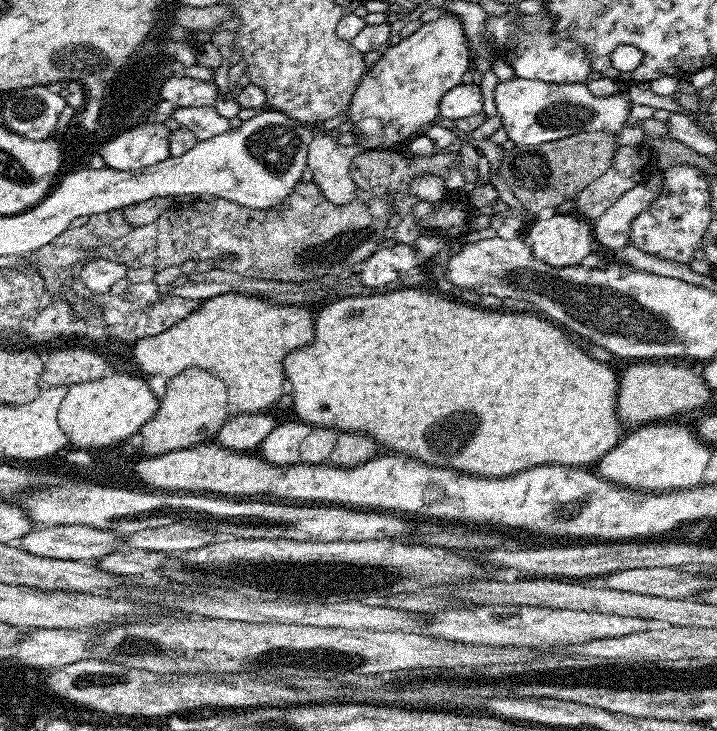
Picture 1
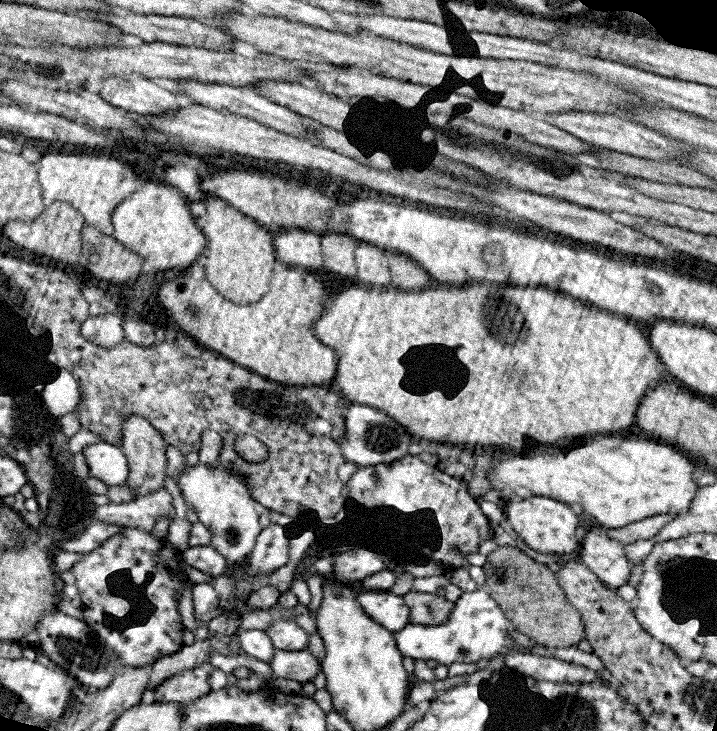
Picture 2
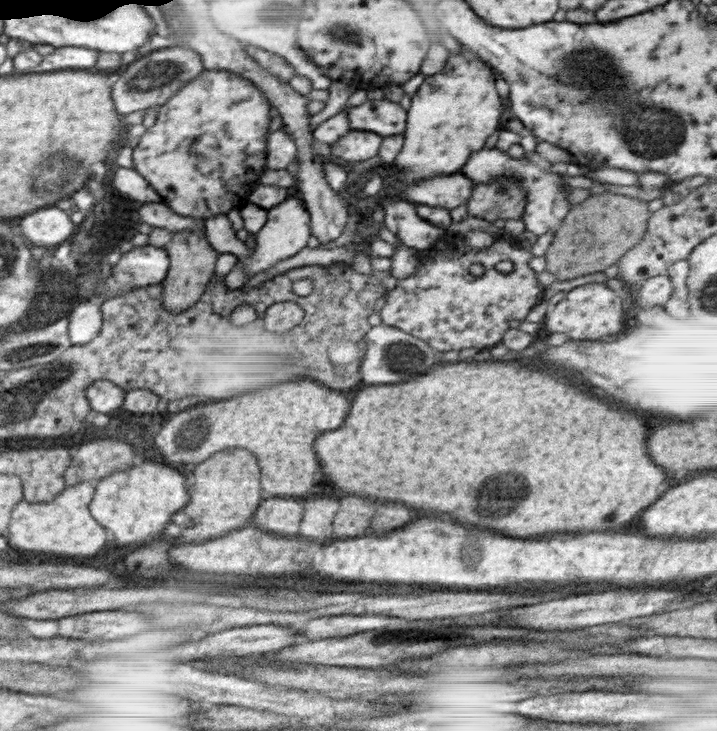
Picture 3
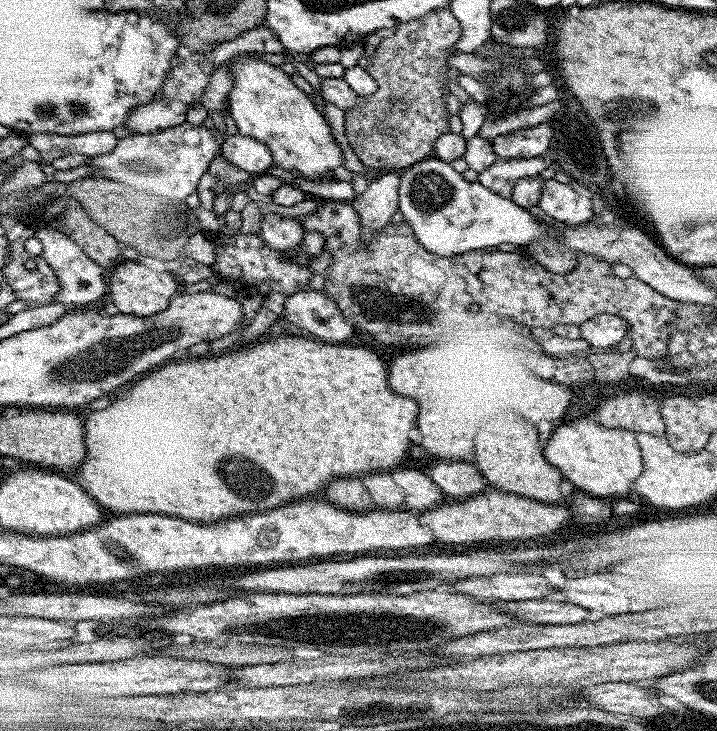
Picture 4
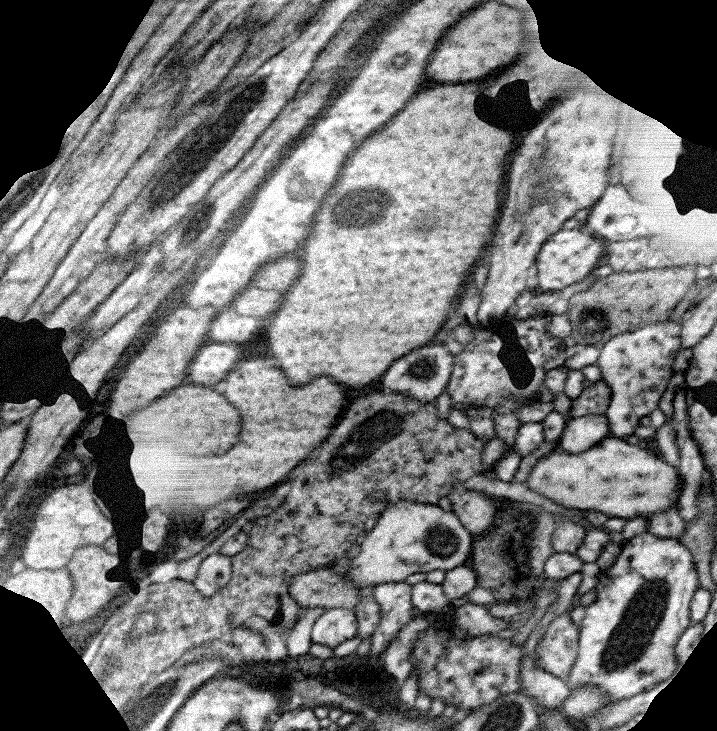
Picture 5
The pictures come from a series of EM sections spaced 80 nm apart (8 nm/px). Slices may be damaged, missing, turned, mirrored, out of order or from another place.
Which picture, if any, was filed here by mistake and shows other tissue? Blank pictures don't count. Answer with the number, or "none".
none

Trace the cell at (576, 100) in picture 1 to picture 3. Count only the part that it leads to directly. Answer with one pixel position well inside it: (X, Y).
(546, 204)

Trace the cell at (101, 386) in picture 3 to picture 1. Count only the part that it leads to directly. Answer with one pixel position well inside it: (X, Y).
(99, 276)

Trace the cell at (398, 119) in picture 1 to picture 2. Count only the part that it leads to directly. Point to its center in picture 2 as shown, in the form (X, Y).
(364, 669)

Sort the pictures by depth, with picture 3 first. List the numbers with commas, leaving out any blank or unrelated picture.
3, 2, 5, 4, 1

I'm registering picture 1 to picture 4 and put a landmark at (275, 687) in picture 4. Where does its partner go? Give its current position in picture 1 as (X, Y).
(428, 635)

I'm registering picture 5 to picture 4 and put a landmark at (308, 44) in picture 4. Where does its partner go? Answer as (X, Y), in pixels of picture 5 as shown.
(628, 548)

